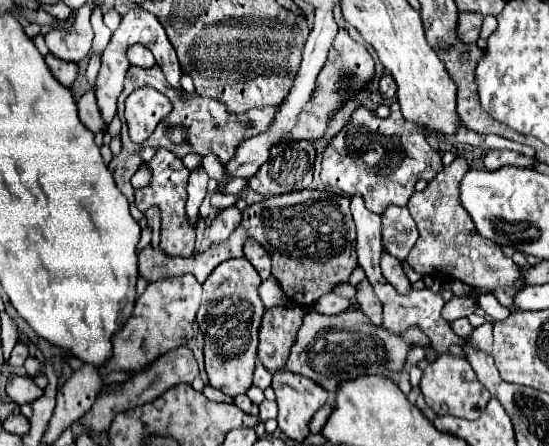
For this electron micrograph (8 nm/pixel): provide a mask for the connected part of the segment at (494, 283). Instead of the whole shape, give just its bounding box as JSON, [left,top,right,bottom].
[407,156,523,312]

